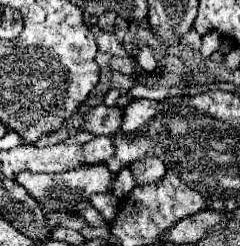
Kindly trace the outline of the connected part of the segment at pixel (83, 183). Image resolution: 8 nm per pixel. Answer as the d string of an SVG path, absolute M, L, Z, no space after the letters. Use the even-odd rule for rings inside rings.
M90 165L90 167L80 167L80 169L70 169L64 173L56 175L36 175L30 171L24 171L16 177L16 181L44 207L50 211L76 211L84 213L90 205L90 195L92 193L106 193L112 189L114 183L114 173L108 171L106 165Z

